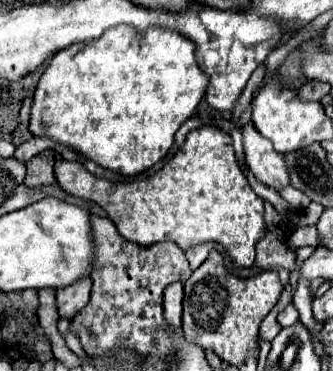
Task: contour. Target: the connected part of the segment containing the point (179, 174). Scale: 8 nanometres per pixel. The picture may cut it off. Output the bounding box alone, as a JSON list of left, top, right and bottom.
[54,125,264,267]

